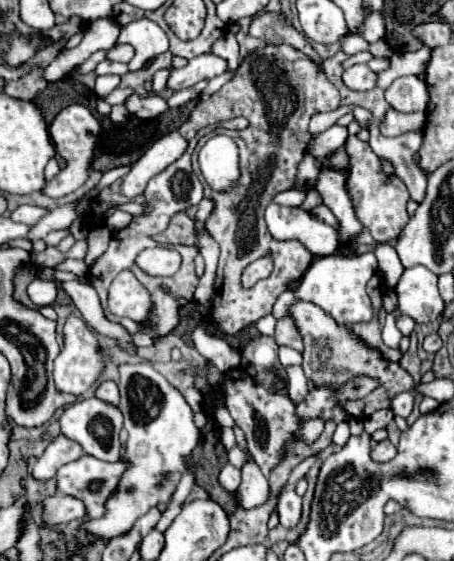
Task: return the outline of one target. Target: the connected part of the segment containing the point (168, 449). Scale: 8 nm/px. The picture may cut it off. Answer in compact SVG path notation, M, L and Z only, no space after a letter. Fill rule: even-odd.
M140 363L140 365L120 365L120 411L124 415L124 427L128 431L128 443L124 459L132 463L130 469L120 479L120 485L116 493L106 503L106 517L92 519L84 523L82 531L90 539L112 539L116 535L126 533L134 521L144 515L150 507L158 503L168 503L170 495L176 489L176 483L180 481L182 471L186 469L186 463L194 451L194 447L200 441L200 431L194 425L194 411L186 403L184 395L162 377L152 363ZM162 473L168 475L168 479L162 479ZM162 481L162 487L156 485Z

